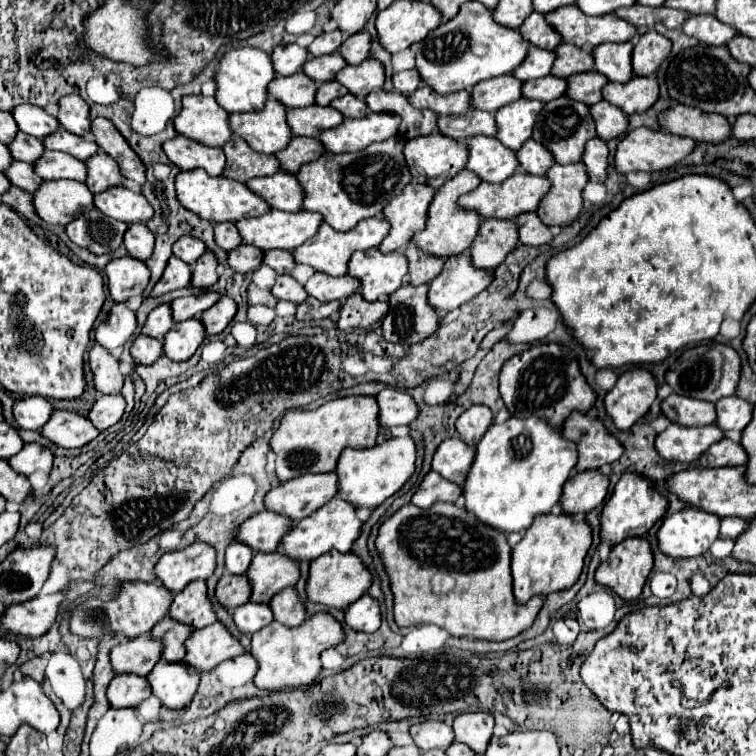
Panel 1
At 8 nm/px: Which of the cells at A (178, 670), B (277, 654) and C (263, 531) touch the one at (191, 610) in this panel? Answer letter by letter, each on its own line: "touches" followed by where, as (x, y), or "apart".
A: apart
B: apart
C: apart

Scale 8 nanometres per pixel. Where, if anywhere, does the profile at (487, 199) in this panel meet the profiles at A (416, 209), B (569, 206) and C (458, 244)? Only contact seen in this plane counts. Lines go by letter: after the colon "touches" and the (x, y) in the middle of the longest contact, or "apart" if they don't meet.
A: apart
B: touches (544, 193)
C: touches (468, 210)

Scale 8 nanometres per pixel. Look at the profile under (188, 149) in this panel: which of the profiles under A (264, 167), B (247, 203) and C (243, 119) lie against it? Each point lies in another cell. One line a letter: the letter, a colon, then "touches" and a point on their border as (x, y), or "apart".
A: touches (224, 160)
B: touches (204, 170)
C: apart

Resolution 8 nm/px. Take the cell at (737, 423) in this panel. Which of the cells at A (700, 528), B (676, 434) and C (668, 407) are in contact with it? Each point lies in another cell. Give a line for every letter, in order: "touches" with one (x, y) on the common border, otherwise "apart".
A: apart
B: touches (721, 428)
C: touches (716, 412)

